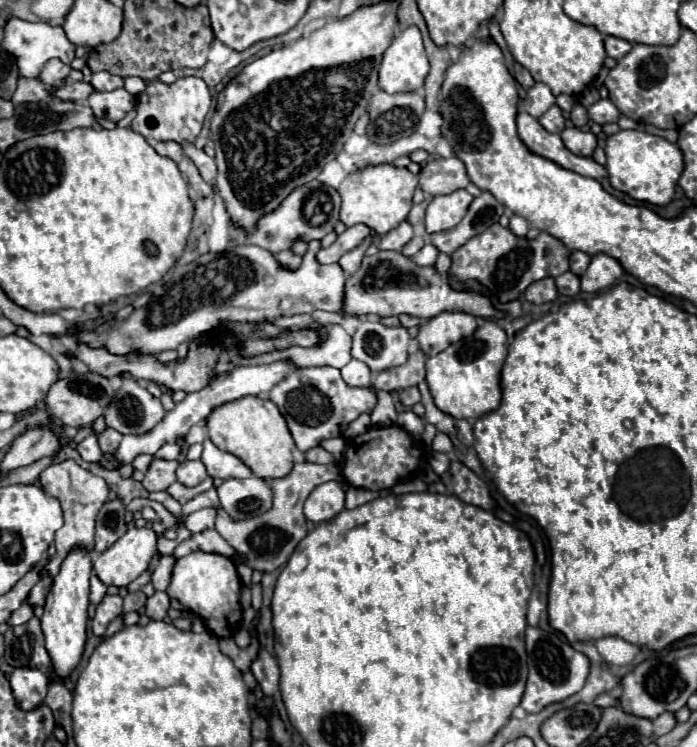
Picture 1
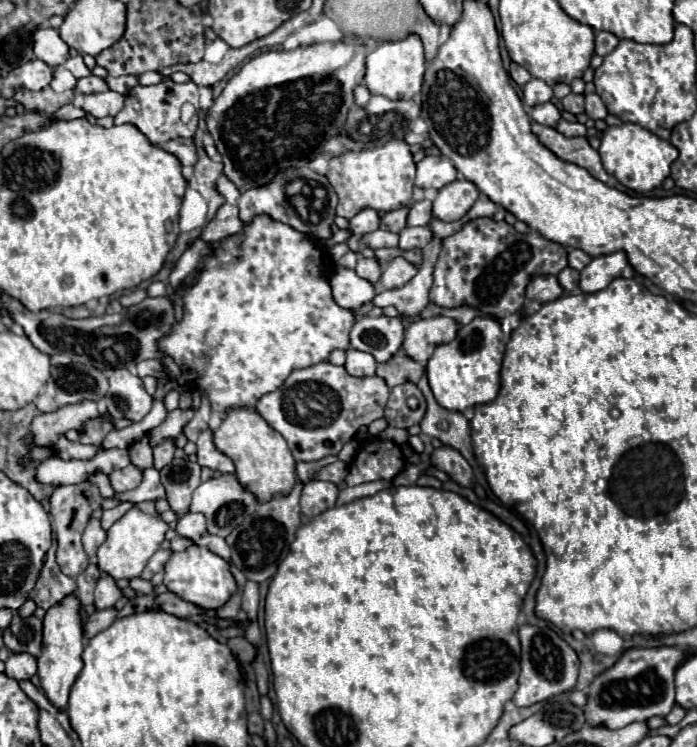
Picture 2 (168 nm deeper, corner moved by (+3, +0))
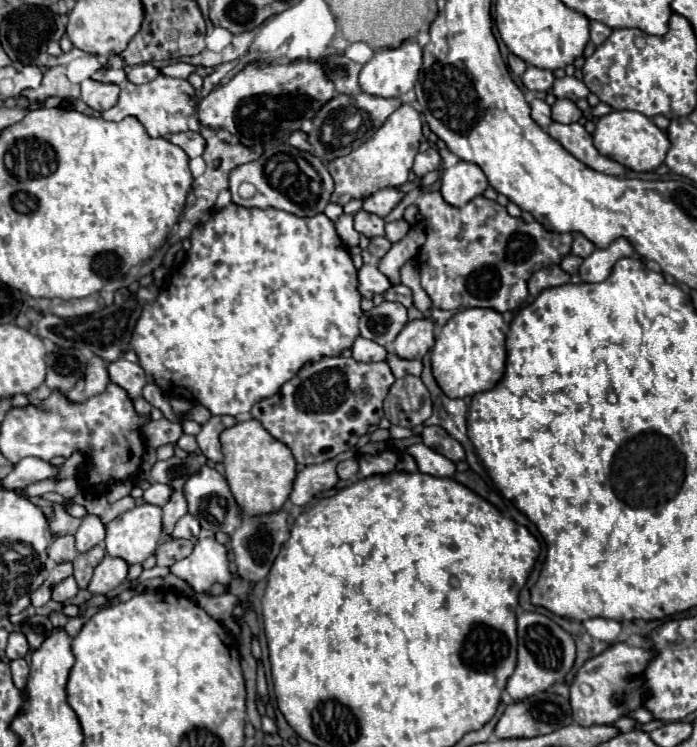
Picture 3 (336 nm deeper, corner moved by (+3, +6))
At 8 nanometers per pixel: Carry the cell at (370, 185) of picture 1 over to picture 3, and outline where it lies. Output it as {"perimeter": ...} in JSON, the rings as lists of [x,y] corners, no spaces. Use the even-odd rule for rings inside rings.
{"perimeter":[[[402,103],[400,109],[396,109],[366,143],[362,143],[350,155],[328,163],[328,171],[334,179],[334,193],[330,201],[346,205],[350,199],[366,199],[384,187],[402,187],[408,181],[420,139],[422,115],[410,103]]]}

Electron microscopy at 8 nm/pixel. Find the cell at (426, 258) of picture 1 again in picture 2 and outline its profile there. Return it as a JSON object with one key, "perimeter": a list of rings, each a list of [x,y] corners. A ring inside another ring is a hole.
{"perimeter":[[[396,257],[384,267],[384,273],[382,273],[382,279],[380,279],[380,287],[382,289],[404,287],[416,273],[418,273],[418,267],[414,263],[406,261],[404,257]]]}

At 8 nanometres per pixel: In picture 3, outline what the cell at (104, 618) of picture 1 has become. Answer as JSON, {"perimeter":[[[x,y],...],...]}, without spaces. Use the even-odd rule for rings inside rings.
{"perimeter":[[[106,555],[102,559],[102,563],[94,569],[88,591],[94,595],[114,593],[118,589],[118,585],[126,581],[126,577],[128,577],[128,563],[122,561],[122,557]]]}

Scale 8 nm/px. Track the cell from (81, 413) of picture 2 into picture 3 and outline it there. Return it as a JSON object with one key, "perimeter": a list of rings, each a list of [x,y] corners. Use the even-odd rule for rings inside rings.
{"perimeter":[[[92,357],[88,361],[88,367],[86,367],[86,373],[84,373],[82,381],[78,381],[78,385],[74,389],[70,389],[68,399],[74,401],[74,403],[86,401],[88,397],[94,397],[94,395],[102,393],[106,389],[108,381],[110,381],[110,377],[108,377],[104,361],[100,357]]]}

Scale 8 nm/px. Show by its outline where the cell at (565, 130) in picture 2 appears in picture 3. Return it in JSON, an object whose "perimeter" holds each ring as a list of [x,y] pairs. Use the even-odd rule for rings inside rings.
{"perimeter":[[[556,101],[552,105],[552,119],[558,123],[574,123],[580,117],[582,117],[582,113],[572,101]]]}

